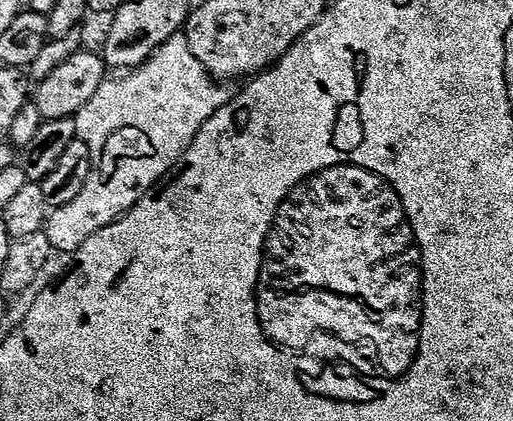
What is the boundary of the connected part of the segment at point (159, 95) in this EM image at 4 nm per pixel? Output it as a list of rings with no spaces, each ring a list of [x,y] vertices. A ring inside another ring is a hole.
[[[183,32],[166,39],[153,51],[148,61],[136,69],[105,79],[102,87],[98,87],[98,92],[91,97],[90,103],[86,103],[86,107],[82,107],[82,111],[75,116],[77,138],[90,147],[92,166],[86,187],[78,191],[76,198],[70,199],[70,203],[65,205],[55,206],[48,214],[46,232],[53,250],[57,254],[75,255],[82,243],[90,239],[90,235],[102,231],[102,227],[119,221],[124,214],[129,213],[138,199],[159,185],[160,180],[173,169],[201,127],[232,100],[232,87],[210,76],[206,67],[194,59],[194,51],[190,51],[190,43]]]

